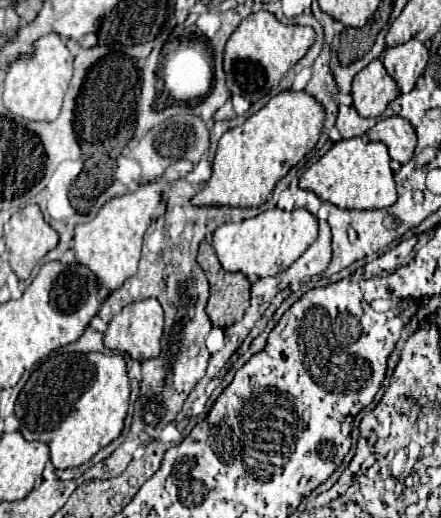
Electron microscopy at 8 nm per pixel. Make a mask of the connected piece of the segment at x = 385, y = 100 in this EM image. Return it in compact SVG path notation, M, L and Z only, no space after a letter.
M373 60L353 78L353 106L363 118L381 116L387 104L397 98L397 94L399 88L387 76L381 60Z

